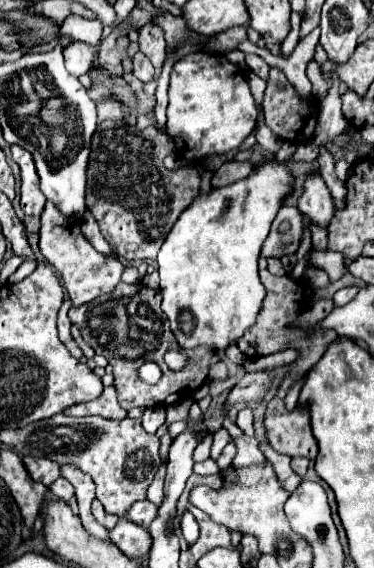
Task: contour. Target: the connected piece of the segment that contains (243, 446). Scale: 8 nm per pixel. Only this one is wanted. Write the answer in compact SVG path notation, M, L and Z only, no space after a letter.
M242 436L242 438L236 440L236 446L238 446L236 460L234 460L236 468L246 468L250 464L262 464L262 462L266 462L266 456L262 454L260 442L256 438Z

